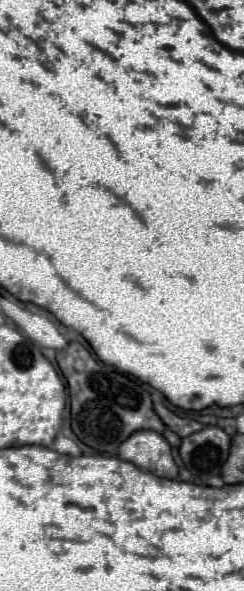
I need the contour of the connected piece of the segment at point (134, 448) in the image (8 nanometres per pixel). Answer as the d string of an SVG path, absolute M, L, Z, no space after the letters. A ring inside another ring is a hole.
M153 430L133 432L133 436L129 436L125 444L121 444L119 456L159 478L177 478L177 466L171 456L171 446L161 434Z

